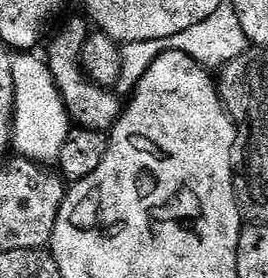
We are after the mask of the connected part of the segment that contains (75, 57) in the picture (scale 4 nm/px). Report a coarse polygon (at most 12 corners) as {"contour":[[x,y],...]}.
{"contour":[[74,19],[44,62],[81,130],[109,132],[124,107],[82,70],[88,36]]}

